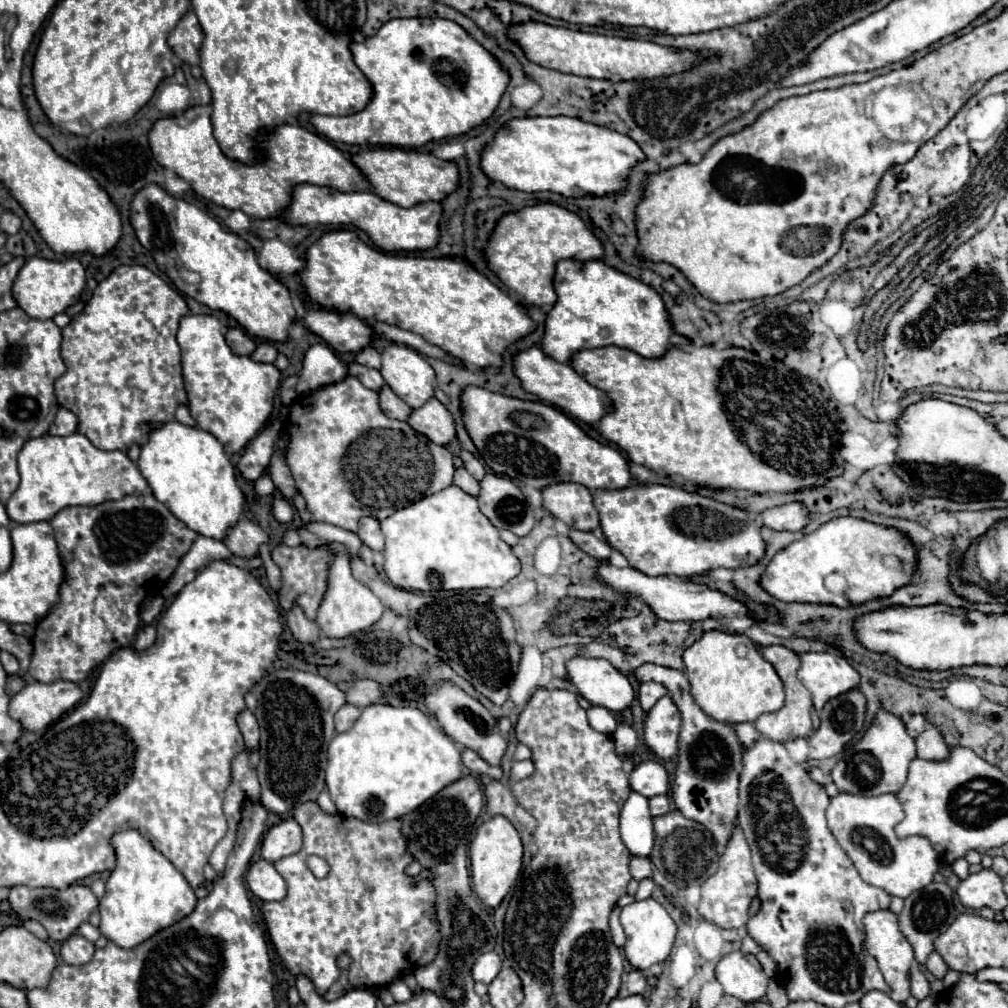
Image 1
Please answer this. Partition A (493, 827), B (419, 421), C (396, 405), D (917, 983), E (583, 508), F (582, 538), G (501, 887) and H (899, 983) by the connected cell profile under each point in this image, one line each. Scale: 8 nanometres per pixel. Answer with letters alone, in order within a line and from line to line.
A G
B
C
D
E
F
H

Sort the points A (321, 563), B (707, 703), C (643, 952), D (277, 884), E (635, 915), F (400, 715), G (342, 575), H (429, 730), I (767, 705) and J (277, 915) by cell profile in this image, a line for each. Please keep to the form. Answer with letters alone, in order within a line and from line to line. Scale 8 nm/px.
A
B I
C E
D
F H
G
J

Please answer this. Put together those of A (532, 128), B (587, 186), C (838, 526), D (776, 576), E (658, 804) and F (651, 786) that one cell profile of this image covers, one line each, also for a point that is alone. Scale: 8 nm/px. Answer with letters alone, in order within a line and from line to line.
A B
C D
E
F

